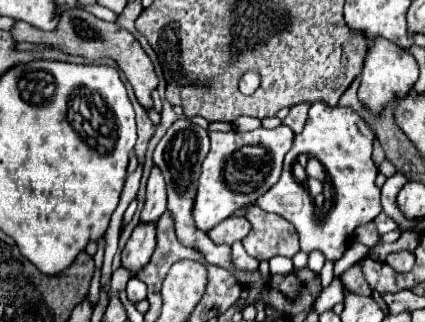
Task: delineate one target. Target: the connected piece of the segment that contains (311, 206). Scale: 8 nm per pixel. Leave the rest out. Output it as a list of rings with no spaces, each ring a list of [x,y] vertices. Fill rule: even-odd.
[[[312,103],[304,131],[296,135],[294,147],[284,159],[280,181],[266,191],[256,205],[264,211],[284,217],[296,227],[300,251],[308,253],[312,249],[320,249],[326,259],[340,259],[346,245],[352,241],[352,231],[358,225],[370,223],[382,211],[380,189],[374,185],[378,175],[378,167],[372,161],[374,139],[374,129],[352,107],[328,107],[328,103]],[[302,153],[316,157],[324,167],[326,179],[322,181],[322,193],[318,195],[312,195],[308,187],[296,181],[292,173],[294,161]]]

